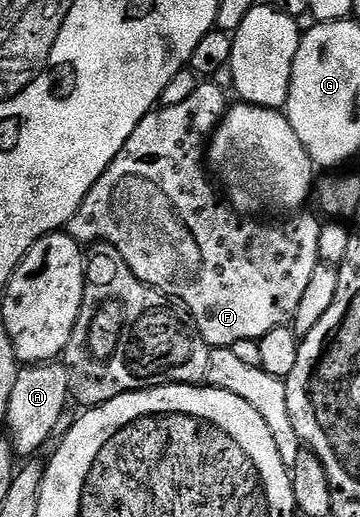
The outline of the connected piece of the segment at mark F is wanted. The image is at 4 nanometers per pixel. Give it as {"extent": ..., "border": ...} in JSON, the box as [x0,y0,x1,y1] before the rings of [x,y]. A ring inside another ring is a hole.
{"extent":[65,80,321,347],"border":[[[215,80],[200,81],[196,85],[193,96],[181,100],[181,104],[160,105],[158,108],[152,109],[151,113],[146,114],[141,120],[141,124],[137,124],[137,128],[133,128],[129,140],[125,140],[125,144],[121,148],[121,152],[117,152],[117,156],[111,161],[109,168],[105,168],[105,172],[97,180],[97,184],[93,184],[93,188],[87,193],[81,204],[81,208],[65,227],[66,233],[70,234],[80,244],[107,242],[113,248],[117,248],[120,258],[125,260],[127,267],[146,286],[150,286],[153,290],[159,290],[168,298],[182,303],[185,309],[191,313],[192,318],[195,319],[195,326],[199,329],[199,335],[205,339],[210,347],[230,347],[237,344],[237,340],[258,340],[269,332],[273,332],[273,328],[288,325],[295,317],[297,304],[301,304],[301,296],[305,296],[305,288],[313,277],[313,272],[321,264],[319,249],[317,248],[317,240],[321,238],[320,219],[315,219],[311,214],[303,214],[307,212],[295,212],[288,217],[291,218],[288,222],[245,220],[244,215],[228,205],[221,194],[221,199],[219,199],[218,192],[211,187],[211,182],[207,179],[209,170],[205,165],[205,143],[215,133],[215,127],[218,126],[228,109],[227,94],[215,83]]]}

